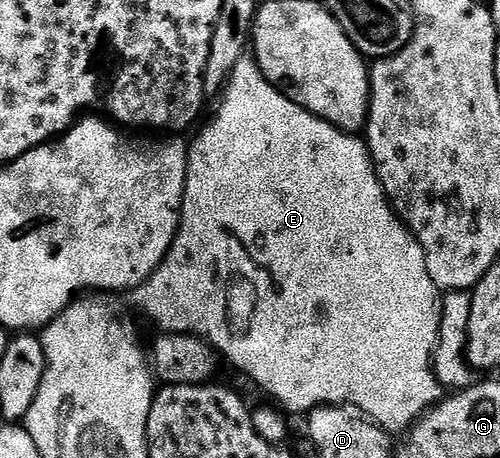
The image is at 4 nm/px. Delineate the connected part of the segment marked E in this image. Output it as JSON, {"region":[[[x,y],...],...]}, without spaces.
{"region":[[[252,55],[243,57],[238,63],[238,67],[234,67],[234,71],[224,87],[224,92],[218,98],[218,104],[220,106],[217,107],[216,114],[212,117],[212,122],[196,138],[191,138],[188,150],[188,178],[184,188],[184,206],[180,209],[180,229],[176,232],[174,243],[170,247],[170,251],[165,255],[162,264],[149,275],[147,281],[141,283],[134,290],[137,307],[146,316],[152,317],[153,323],[158,327],[157,330],[165,333],[191,333],[193,337],[204,338],[227,364],[229,361],[238,372],[245,373],[262,392],[269,393],[273,397],[273,399],[271,398],[273,402],[280,401],[276,402],[279,408],[287,411],[289,414],[303,413],[303,415],[308,415],[312,410],[320,406],[349,404],[360,408],[364,412],[365,417],[387,430],[389,434],[403,434],[411,429],[433,405],[440,404],[442,400],[442,386],[432,369],[432,358],[436,352],[436,342],[440,336],[440,324],[442,323],[442,290],[434,283],[434,279],[430,279],[430,271],[426,271],[426,255],[416,241],[416,236],[409,231],[407,224],[400,220],[392,204],[389,203],[388,196],[384,194],[384,188],[380,185],[372,154],[368,152],[367,144],[359,136],[345,133],[343,129],[334,127],[328,121],[321,119],[321,117],[315,117],[310,111],[306,111],[298,103],[290,100],[283,91],[275,89],[262,75],[262,71],[256,65],[255,56]]]}

